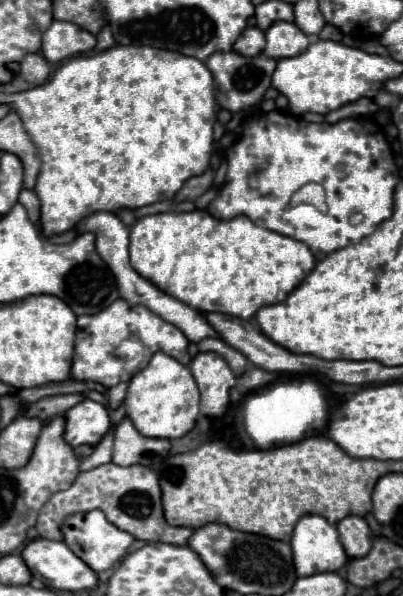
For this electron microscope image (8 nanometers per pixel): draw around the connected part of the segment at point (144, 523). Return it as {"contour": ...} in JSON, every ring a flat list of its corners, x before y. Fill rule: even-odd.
{"contour":[[102,464,94,470,80,472,76,482,64,490,56,492,40,510,36,530,40,538,50,538,50,540,62,540,60,534,60,524,66,516,76,514,76,512,90,512,100,508,106,518,118,526,120,530,132,534,138,540,146,542,166,542,166,544,176,544,176,546,186,546,188,536,192,536,192,528,174,528,166,524,162,516,162,502,160,502,160,486,158,486,158,474,140,464,132,466,116,466,116,464]]}

